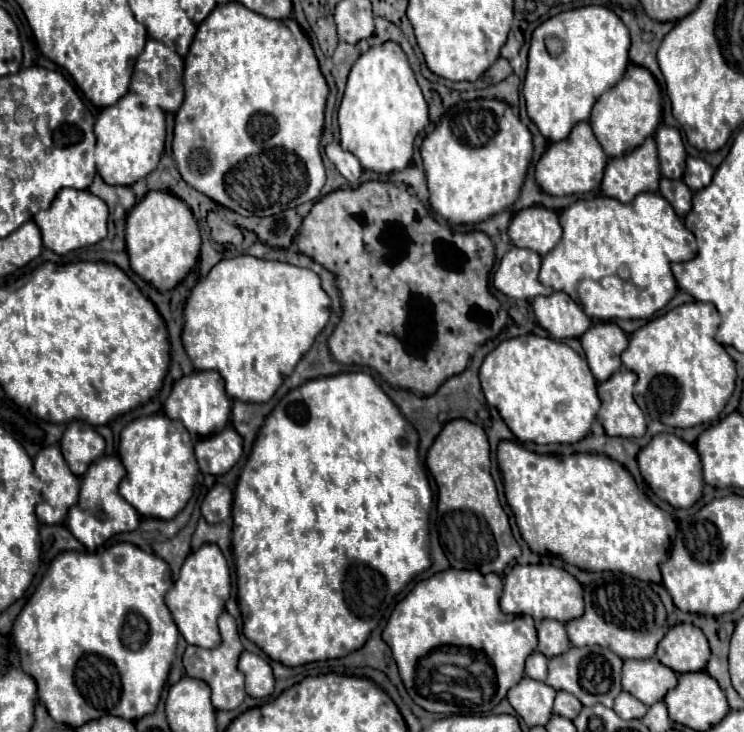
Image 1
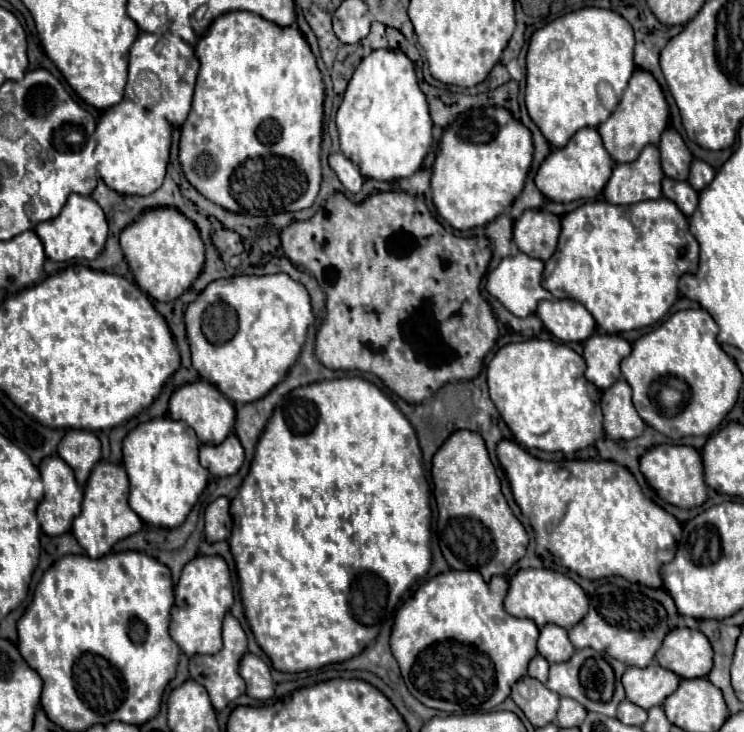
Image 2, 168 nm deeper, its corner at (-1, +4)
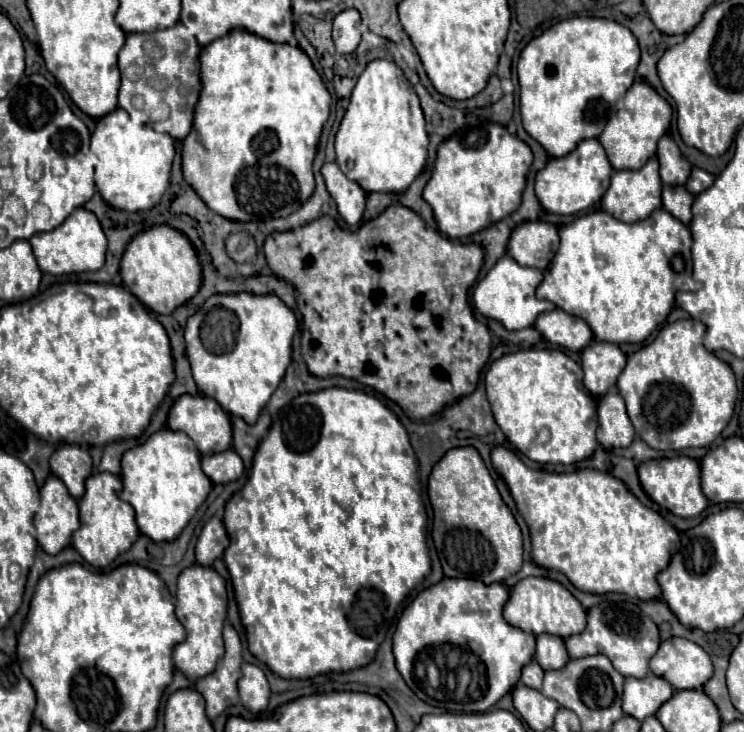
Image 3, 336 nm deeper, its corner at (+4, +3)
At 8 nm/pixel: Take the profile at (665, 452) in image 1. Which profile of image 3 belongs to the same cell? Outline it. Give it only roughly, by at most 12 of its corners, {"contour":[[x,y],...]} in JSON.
{"contour":[[694,458],[638,466],[648,496],[676,516],[708,506]]}

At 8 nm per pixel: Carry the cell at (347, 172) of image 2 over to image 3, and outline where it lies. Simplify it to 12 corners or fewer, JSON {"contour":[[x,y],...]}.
{"contour":[[336,162],[322,166],[328,192],[348,224],[358,224],[366,192]]}

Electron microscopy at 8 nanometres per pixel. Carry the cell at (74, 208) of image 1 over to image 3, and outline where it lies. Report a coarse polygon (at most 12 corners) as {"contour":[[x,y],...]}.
{"contour":[[76,208],[30,244],[42,272],[70,274],[104,264],[98,218]]}

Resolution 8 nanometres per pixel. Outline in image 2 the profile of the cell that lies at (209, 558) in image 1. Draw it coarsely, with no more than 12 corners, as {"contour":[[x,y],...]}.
{"contour":[[197,555],[181,573],[171,639],[185,655],[221,649],[233,605],[223,557]]}

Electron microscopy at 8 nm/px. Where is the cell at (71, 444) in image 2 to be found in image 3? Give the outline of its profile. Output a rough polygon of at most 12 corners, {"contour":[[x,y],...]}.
{"contour":[[60,444],[50,468],[70,496],[84,494],[92,456],[82,446]]}

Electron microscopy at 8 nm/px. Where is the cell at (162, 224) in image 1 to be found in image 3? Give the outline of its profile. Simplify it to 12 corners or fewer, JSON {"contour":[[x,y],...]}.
{"contour":[[168,224],[136,234],[122,284],[156,314],[200,288],[190,240]]}

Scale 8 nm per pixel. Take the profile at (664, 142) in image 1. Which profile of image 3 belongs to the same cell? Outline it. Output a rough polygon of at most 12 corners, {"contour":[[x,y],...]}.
{"contour":[[670,136],[660,138],[660,178],[686,184],[692,164]]}

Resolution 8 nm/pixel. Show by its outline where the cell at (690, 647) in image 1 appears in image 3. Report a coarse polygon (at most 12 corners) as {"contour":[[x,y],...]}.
{"contour":[[668,638],[650,670],[676,690],[700,690],[712,676],[704,648]]}

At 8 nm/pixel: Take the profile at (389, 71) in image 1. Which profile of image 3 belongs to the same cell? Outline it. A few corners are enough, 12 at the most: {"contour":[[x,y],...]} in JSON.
{"contour":[[376,58],[336,132],[366,192],[404,192],[426,164],[414,86]]}

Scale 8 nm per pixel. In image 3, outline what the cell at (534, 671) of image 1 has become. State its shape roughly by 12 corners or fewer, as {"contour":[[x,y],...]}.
{"contour":[[536,660],[524,666],[520,682],[540,690],[544,670]]}

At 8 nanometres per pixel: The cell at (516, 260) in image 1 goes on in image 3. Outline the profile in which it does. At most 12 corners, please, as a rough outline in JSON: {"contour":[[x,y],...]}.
{"contour":[[504,254],[478,282],[478,312],[508,330],[556,308],[538,300],[538,268]]}

